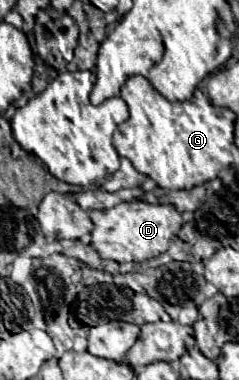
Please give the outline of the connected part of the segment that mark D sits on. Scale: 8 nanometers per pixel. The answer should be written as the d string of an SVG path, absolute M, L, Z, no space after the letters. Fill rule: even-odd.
M135 199L129 203L119 203L105 211L89 211L89 217L95 225L91 231L93 249L99 253L101 245L115 243L115 245L125 247L133 255L133 261L147 261L151 257L165 253L169 249L171 237L183 225L183 219L173 205L151 205L141 199Z

